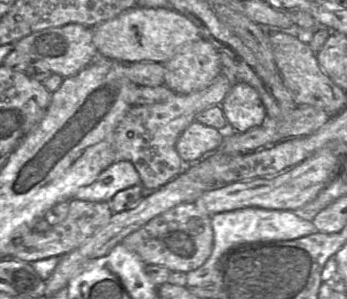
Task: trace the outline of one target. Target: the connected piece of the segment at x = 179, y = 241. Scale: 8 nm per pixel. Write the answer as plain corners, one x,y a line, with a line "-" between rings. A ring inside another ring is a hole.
197,202
179,204
151,219
121,242
145,264
161,265
171,272
191,272
203,265
213,249
211,215

